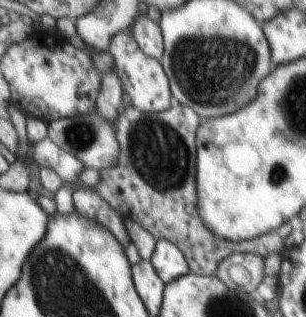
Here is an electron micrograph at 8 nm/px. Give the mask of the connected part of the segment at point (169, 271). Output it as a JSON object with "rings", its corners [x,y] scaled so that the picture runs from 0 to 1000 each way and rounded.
{"rings":[[[510,757],[490,826],[536,896],[621,861],[601,795],[572,767],[546,757]]]}

